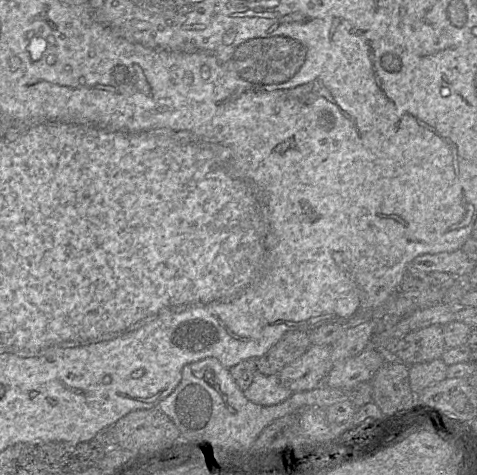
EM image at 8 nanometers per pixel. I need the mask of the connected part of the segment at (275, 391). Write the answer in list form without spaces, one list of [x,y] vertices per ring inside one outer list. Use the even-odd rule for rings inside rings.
[[[258,371],[243,393],[249,401],[260,406],[276,405],[292,394],[290,389],[282,384],[278,374],[263,375]]]

